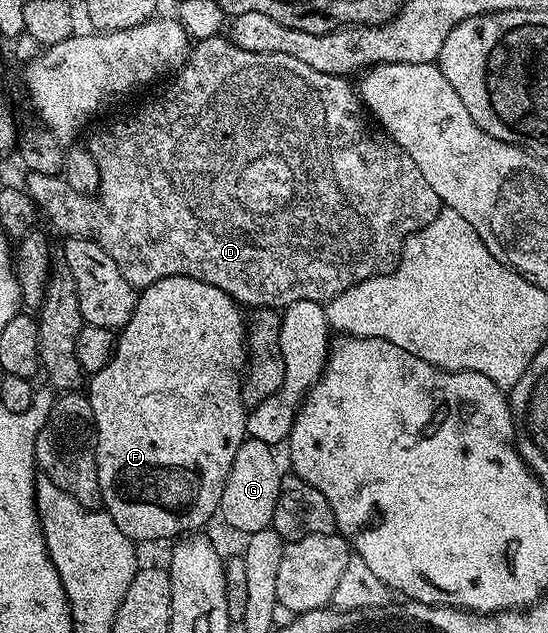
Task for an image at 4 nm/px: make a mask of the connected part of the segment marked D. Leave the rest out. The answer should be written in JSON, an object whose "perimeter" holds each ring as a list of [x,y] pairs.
{"perimeter":[[[221,35],[195,42],[182,68],[172,79],[164,97],[154,98],[125,125],[116,125],[112,129],[112,138],[108,141],[108,165],[106,161],[108,209],[102,202],[95,201],[95,196],[74,191],[74,187],[65,183],[63,176],[28,173],[26,177],[30,199],[34,199],[37,210],[43,216],[44,213],[48,216],[49,223],[58,232],[64,233],[65,238],[81,237],[98,243],[98,247],[102,247],[102,251],[106,251],[106,255],[118,263],[118,271],[122,271],[133,289],[139,291],[158,283],[158,279],[186,275],[226,291],[244,307],[252,305],[284,311],[299,301],[327,303],[366,279],[392,272],[400,263],[408,236],[434,223],[440,214],[442,202],[438,195],[434,195],[434,187],[426,183],[422,171],[418,171],[414,159],[403,153],[395,141],[364,134],[364,121],[360,118],[362,102],[348,77],[331,77],[329,73],[314,71],[310,63],[301,63],[299,59],[294,59],[294,55],[244,51],[227,36]]]}

